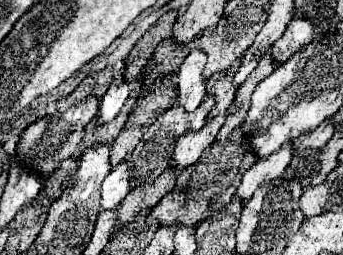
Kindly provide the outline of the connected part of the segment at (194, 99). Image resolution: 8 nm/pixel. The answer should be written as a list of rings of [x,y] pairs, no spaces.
[[[194,49],[178,69],[176,105],[180,105],[186,111],[194,111],[206,97],[206,81],[202,81],[204,63],[206,63],[206,55]]]

